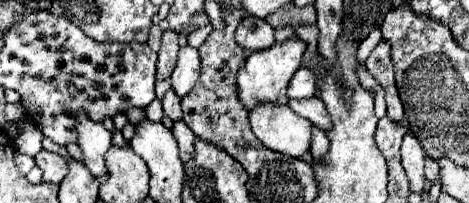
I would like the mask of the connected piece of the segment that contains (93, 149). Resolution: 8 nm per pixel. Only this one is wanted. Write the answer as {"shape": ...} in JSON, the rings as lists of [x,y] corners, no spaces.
{"shape":[[[83,112],[77,114],[75,128],[79,132],[79,148],[85,154],[85,166],[93,176],[101,176],[107,172],[105,152],[113,146],[111,132],[105,130],[101,122],[89,120]]]}

